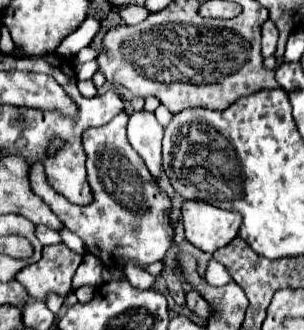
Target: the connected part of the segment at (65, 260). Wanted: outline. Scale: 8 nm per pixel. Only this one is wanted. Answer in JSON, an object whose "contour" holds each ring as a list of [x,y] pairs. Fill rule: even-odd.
{"contour":[[[66,244],[44,246],[42,260],[24,266],[24,270],[16,274],[16,282],[20,282],[26,288],[26,292],[36,300],[44,300],[50,292],[68,296],[72,276],[80,262],[82,256],[68,250]]]}

